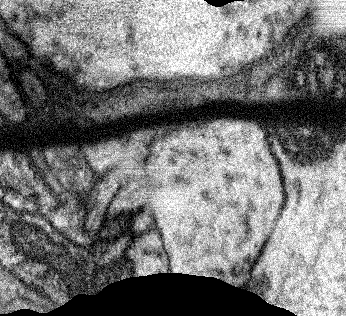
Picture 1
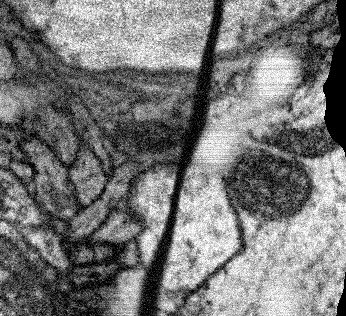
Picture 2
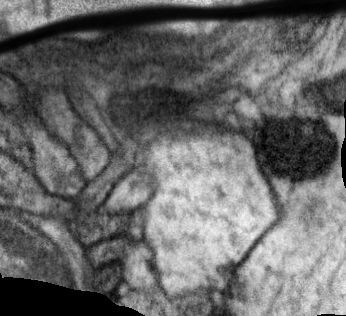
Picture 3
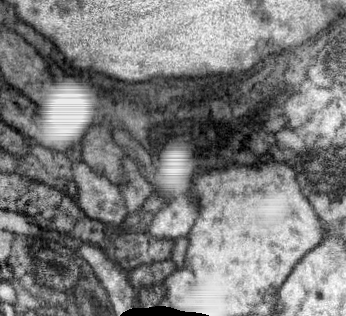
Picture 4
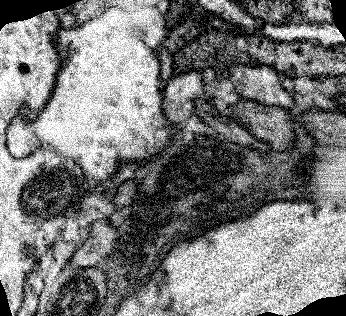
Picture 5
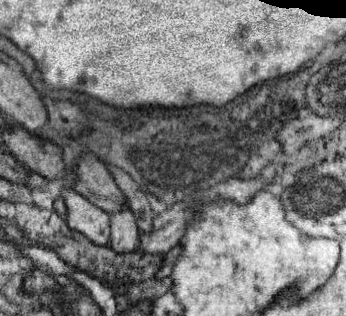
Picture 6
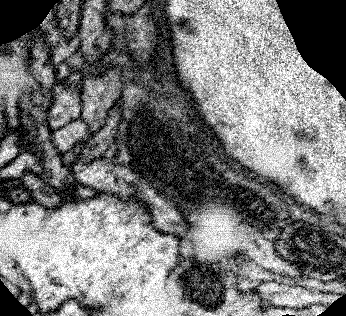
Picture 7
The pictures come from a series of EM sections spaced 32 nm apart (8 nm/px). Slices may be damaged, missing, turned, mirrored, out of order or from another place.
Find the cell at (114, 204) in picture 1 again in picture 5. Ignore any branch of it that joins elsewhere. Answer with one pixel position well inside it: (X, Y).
(180, 91)

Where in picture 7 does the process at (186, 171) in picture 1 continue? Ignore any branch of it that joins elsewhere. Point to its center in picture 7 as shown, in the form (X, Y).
(106, 254)

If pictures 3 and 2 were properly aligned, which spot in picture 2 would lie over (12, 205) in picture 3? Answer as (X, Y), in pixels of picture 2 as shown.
(6, 216)

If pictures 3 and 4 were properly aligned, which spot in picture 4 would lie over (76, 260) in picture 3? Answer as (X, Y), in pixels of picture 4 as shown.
(115, 282)

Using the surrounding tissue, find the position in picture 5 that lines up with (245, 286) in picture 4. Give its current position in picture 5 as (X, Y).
(96, 52)

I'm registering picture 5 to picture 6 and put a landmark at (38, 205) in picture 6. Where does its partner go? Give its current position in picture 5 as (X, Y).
(305, 78)

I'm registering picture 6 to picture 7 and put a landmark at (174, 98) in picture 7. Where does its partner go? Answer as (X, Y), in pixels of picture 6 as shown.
(142, 126)

